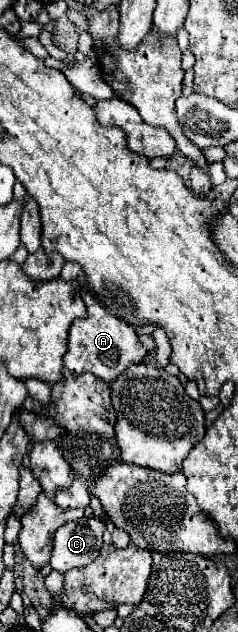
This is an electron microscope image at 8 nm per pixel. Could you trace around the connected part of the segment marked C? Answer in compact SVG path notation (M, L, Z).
M83 516L63 524L53 538L51 568L65 574L71 568L91 564L103 546L103 532L105 522L97 516Z

